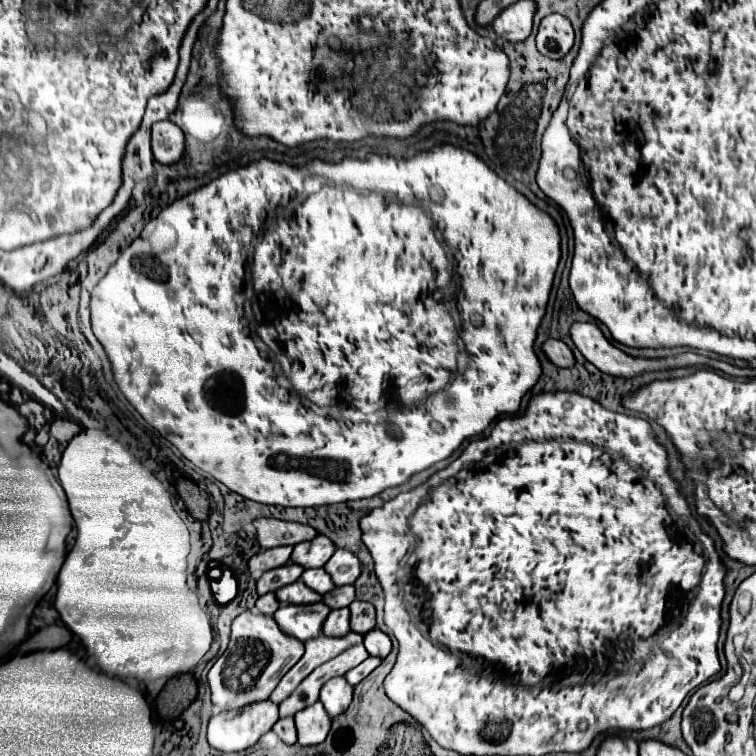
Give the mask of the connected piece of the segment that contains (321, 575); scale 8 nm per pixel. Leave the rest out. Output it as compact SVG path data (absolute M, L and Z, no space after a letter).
M318 567L318 569L306 569L300 579L302 579L310 589L314 589L314 591L320 593L320 595L326 595L330 589L336 587L334 581L332 581L332 577L330 577L322 567Z

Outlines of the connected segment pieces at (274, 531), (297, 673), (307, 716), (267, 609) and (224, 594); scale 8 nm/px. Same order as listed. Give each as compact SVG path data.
M268 517L254 519L254 527L256 527L256 539L258 539L262 549L296 545L296 543L302 543L302 541L310 541L318 535L316 529L310 527L310 525L272 519L272 517L270 519Z
M346 633L344 637L326 637L326 635L318 635L314 641L306 641L306 653L302 655L302 659L282 677L282 681L278 683L278 687L274 689L274 693L270 695L270 701L280 703L284 701L300 683L304 677L308 677L318 665L330 661L332 657L340 655L342 651L346 651L352 645L362 643L362 635L360 633Z
M316 701L314 705L298 711L294 715L294 719L296 719L298 743L300 745L318 745L330 733L332 719L330 719L330 715L326 713L326 709L320 701Z
M266 593L266 595L258 597L258 601L256 601L256 609L260 613L264 613L264 615L272 615L278 607L280 607L280 603L278 603L278 599L276 599L274 593Z
M218 565L216 571L220 571L220 577L210 579L210 587L212 587L212 593L214 593L216 601L220 605L226 605L228 601L232 601L236 597L238 581L236 581L236 577L232 575L232 571L226 565Z

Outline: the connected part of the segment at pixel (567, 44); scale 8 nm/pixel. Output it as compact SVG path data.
M548 15L540 21L538 35L536 35L536 49L550 57L550 59L562 59L574 43L574 31L570 21L564 15Z

